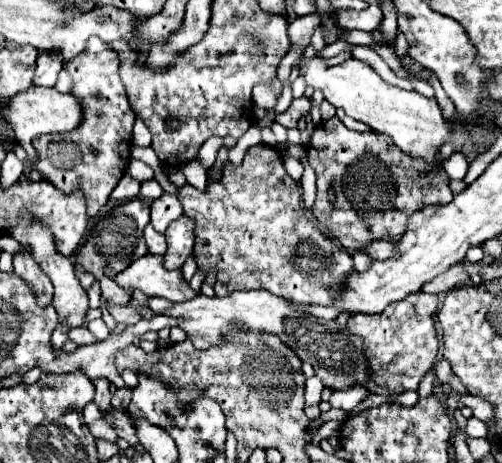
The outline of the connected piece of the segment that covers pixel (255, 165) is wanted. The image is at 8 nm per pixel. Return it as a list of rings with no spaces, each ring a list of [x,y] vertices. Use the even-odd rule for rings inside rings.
[[[257,144],[253,146],[247,154],[245,154],[245,160],[241,166],[231,166],[231,164],[225,164],[223,168],[223,178],[219,182],[209,182],[207,184],[207,190],[205,192],[199,192],[195,190],[193,186],[185,184],[183,188],[179,188],[179,202],[185,210],[185,216],[191,216],[197,226],[195,226],[195,256],[197,256],[197,264],[199,268],[205,268],[207,272],[213,268],[217,270],[217,282],[215,282],[215,294],[217,296],[227,296],[229,292],[233,290],[249,290],[249,288],[265,288],[281,298],[287,298],[287,300],[293,300],[293,302],[301,302],[301,304],[329,304],[333,300],[333,296],[337,292],[341,292],[341,282],[345,278],[347,272],[353,270],[353,260],[347,252],[341,252],[341,258],[335,260],[335,262],[315,262],[311,258],[295,258],[293,262],[293,250],[297,250],[297,246],[301,246],[301,242],[309,242],[309,226],[301,226],[301,218],[305,218],[305,222],[309,222],[309,216],[313,214],[305,214],[305,206],[303,206],[303,198],[301,198],[301,186],[299,182],[295,182],[283,168],[283,156],[279,154],[279,150],[271,148],[271,146],[265,146],[265,144]]]

